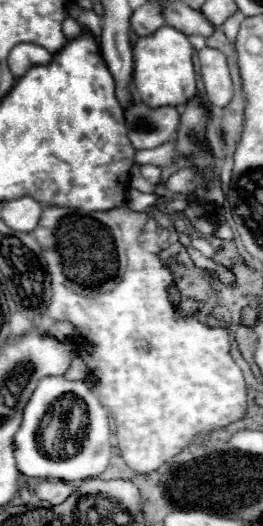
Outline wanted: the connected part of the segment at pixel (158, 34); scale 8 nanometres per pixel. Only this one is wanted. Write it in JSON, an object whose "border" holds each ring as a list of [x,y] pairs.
{"border":[[[164,25],[152,35],[138,39],[134,45],[134,83],[140,99],[148,103],[148,107],[178,107],[196,95],[196,73],[188,37],[182,31]]]}

